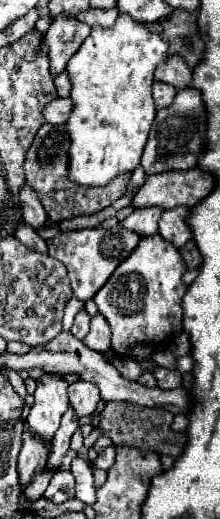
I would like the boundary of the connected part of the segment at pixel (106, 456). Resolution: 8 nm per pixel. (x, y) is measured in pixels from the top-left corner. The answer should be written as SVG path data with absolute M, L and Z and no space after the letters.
M108 447L108 449L104 449L102 453L98 453L98 457L94 459L94 467L98 467L98 469L104 469L104 471L108 471L110 467L112 467L112 463L114 463L114 453L116 453L116 449L114 447Z

